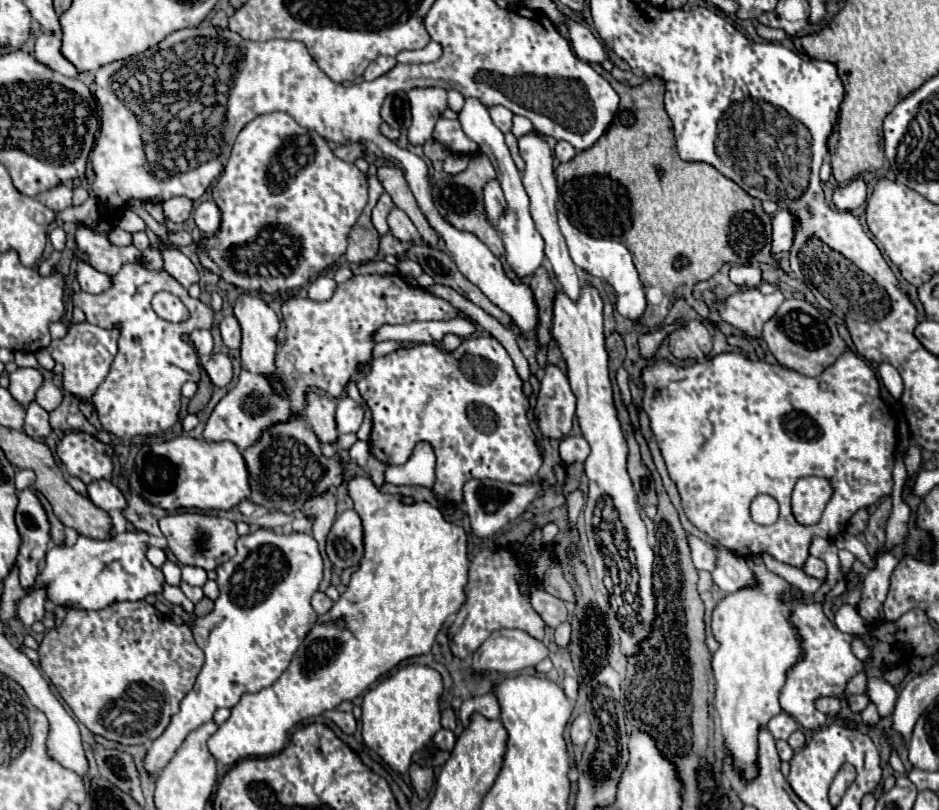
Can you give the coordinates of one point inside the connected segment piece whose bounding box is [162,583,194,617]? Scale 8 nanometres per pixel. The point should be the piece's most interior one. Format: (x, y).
(173, 594)

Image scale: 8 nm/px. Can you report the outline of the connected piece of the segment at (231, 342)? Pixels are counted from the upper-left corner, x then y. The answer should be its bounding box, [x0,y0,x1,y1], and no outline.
[220,317,240,349]

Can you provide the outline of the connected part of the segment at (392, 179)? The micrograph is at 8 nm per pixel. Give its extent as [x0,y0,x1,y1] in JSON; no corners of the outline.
[378,165,438,247]

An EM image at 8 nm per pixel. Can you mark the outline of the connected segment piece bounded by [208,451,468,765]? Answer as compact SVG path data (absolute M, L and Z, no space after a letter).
M338 451L338 455L346 459L346 471L352 475L352 479L348 479L348 493L354 499L354 509L362 519L364 557L360 567L352 573L344 595L326 615L318 617L316 625L310 629L280 679L262 691L244 693L238 705L232 707L228 721L224 721L208 739L208 751L216 763L234 765L246 757L280 753L284 749L282 737L288 737L288 731L296 723L320 715L322 711L336 709L342 701L352 701L400 661L428 653L448 615L456 613L466 601L464 585L468 581L468 557L464 529L448 523L430 503L404 505L398 495L380 493L368 477L358 473L346 451Z

